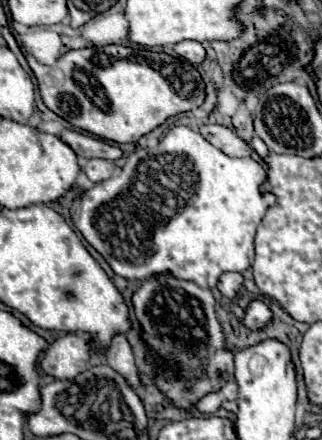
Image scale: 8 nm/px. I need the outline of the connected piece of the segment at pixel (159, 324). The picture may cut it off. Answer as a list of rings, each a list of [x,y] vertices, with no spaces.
[[[162,273],[160,279],[144,279],[132,293],[140,337],[160,359],[154,385],[176,409],[186,413],[196,409],[202,397],[220,391],[226,381],[234,379],[234,355],[226,347],[214,303],[210,289],[200,289],[198,285],[192,285],[192,281],[180,281],[170,273]]]

